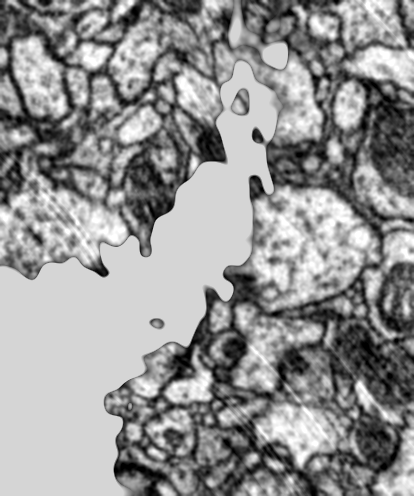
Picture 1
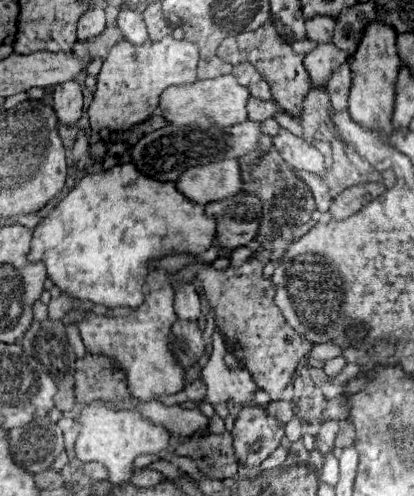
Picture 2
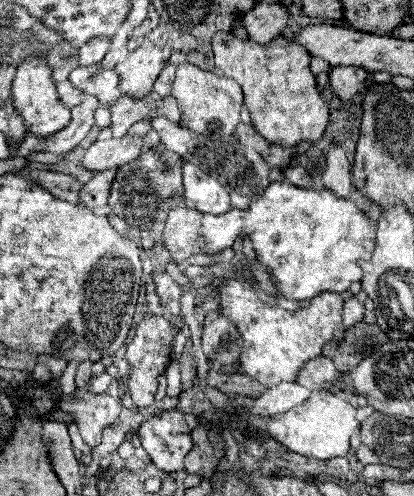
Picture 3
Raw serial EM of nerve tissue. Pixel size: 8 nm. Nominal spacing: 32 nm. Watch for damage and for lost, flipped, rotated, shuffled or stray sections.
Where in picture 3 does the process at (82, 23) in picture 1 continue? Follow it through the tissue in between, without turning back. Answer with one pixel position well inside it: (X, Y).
(95, 51)

